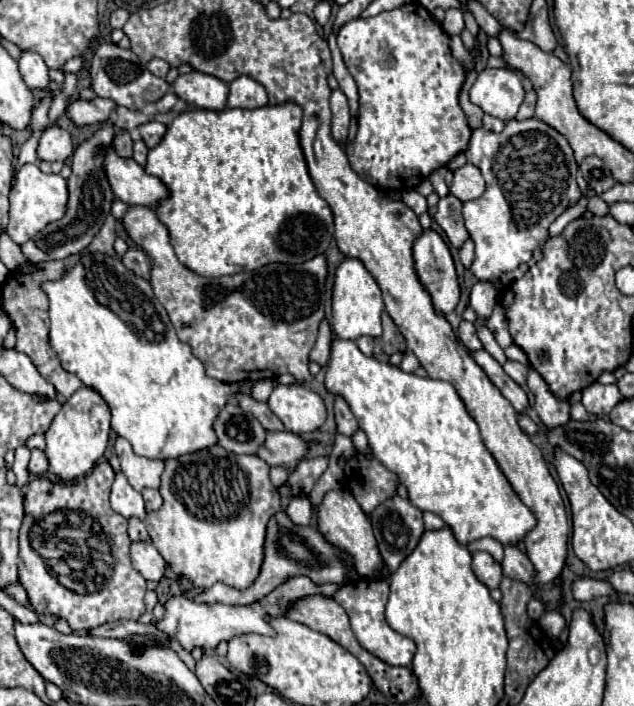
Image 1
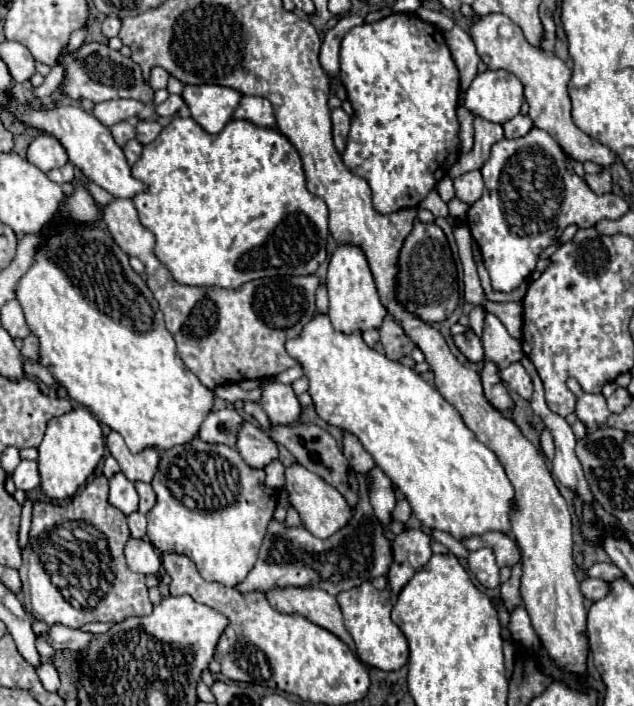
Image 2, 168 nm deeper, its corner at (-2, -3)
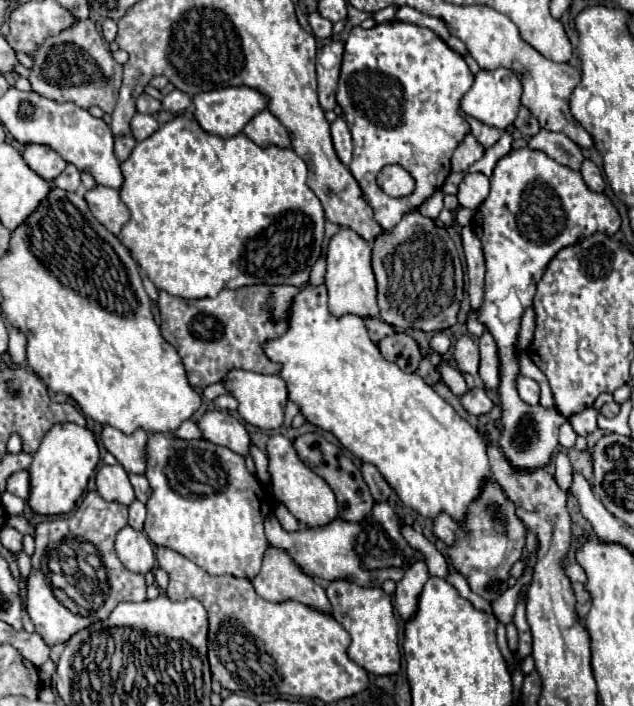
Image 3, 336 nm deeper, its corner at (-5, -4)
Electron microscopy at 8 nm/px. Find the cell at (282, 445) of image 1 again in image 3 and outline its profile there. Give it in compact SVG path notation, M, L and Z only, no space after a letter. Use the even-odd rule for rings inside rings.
M218 410L208 412L200 418L198 426L206 440L226 446L244 458L250 456L250 446L252 446L250 434L244 428L244 424L240 420L236 420L232 414L218 412Z

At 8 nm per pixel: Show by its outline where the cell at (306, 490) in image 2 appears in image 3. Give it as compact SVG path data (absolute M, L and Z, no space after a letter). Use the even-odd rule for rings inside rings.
M274 434L268 440L268 460L270 460L270 474L272 474L272 490L276 494L276 498L280 502L284 502L284 506L300 520L302 526L308 528L322 528L328 526L332 520L338 518L338 502L336 502L336 494L332 492L332 488L320 478L316 476L296 454L296 450L292 448L292 442L282 436L282 434Z

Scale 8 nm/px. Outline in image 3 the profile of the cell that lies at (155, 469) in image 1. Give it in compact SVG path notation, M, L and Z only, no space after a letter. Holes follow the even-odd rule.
M104 426L102 442L106 450L124 466L126 472L130 474L146 472L144 448L148 446L148 434L144 430L136 430L132 436L126 436L124 432L112 426Z

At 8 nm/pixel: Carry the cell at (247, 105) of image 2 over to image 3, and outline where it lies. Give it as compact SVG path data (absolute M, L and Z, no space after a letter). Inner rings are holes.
M262 110L258 112L242 130L250 140L254 140L256 144L260 146L270 146L270 144L276 144L276 146L282 146L282 148L288 148L290 146L290 136L286 132L286 128L268 112L268 110Z

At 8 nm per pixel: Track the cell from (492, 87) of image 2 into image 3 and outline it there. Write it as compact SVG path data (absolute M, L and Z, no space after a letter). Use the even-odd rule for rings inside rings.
M508 68L480 70L474 76L472 88L464 94L460 108L468 116L472 116L472 118L476 118L476 120L480 120L488 126L506 130L516 120L516 114L518 114L518 108L520 108L520 96L522 96L522 82L518 80L518 76L512 70L508 70Z

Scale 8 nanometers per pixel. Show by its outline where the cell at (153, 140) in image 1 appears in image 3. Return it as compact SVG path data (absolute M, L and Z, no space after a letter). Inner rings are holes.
M134 114L130 128L132 128L132 136L136 138L136 142L140 142L140 140L146 140L148 136L152 136L160 128L160 124L158 124L158 120L154 116Z

